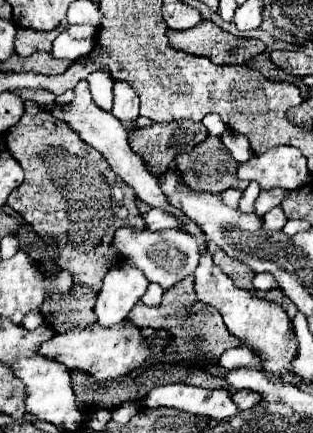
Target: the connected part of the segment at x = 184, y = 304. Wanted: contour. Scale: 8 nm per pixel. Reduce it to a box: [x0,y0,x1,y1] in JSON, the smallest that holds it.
[127,276,245,366]

